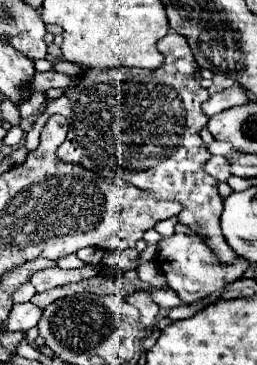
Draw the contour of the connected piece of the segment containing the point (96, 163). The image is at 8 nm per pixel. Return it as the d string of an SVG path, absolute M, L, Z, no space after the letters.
M170 33L158 41L158 51L164 55L164 65L154 71L130 69L130 67L114 67L114 69L88 69L82 73L74 87L66 89L62 97L46 101L44 113L38 117L30 133L26 135L26 149L34 151L38 147L40 131L46 125L48 117L60 113L68 119L68 137L58 147L56 155L64 163L78 163L90 171L96 171L102 177L114 177L130 181L132 185L156 195L156 199L176 199L184 203L182 215L178 221L192 229L196 235L204 237L208 247L218 255L220 265L232 265L236 253L224 243L220 231L220 215L222 215L222 199L218 195L218 181L206 175L204 163L210 159L210 151L206 151L204 141L200 139L200 129L206 127L208 117L202 113L202 103L210 97L208 91L200 85L202 77L198 73L198 63L182 35Z

